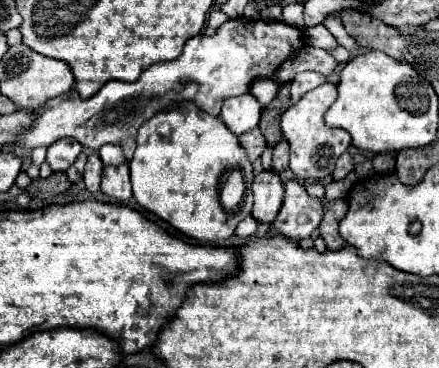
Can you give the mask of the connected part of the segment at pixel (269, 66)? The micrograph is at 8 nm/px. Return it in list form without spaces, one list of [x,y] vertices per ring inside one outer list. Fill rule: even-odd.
[[[262,18],[228,20],[216,30],[214,36],[198,34],[192,40],[188,40],[186,46],[184,46],[184,52],[176,60],[156,62],[150,68],[146,68],[136,82],[120,82],[120,80],[106,82],[88,100],[82,100],[76,90],[48,100],[44,106],[34,110],[36,124],[30,130],[26,130],[24,134],[20,134],[20,142],[16,144],[16,148],[22,150],[22,148],[36,148],[36,146],[50,146],[50,144],[54,144],[62,138],[76,138],[82,146],[92,148],[92,150],[98,150],[106,142],[118,144],[118,146],[122,146],[126,158],[130,160],[132,154],[134,154],[134,148],[136,148],[136,130],[146,120],[150,120],[156,112],[172,108],[178,102],[194,102],[202,112],[206,112],[210,116],[218,116],[222,102],[226,98],[246,94],[256,80],[272,78],[274,72],[280,68],[280,64],[284,60],[292,58],[300,48],[304,48],[304,32],[300,28],[284,24],[280,20],[268,20],[268,22],[262,20]]]

